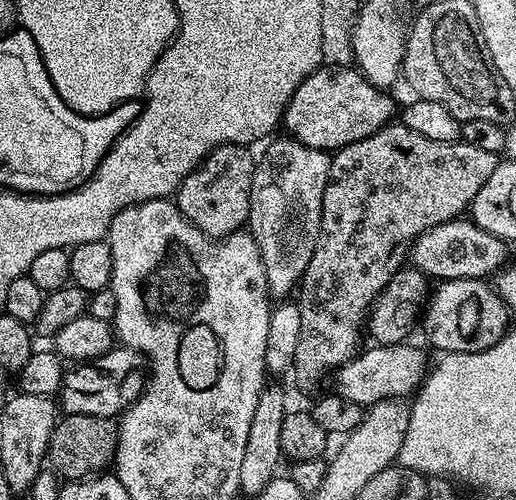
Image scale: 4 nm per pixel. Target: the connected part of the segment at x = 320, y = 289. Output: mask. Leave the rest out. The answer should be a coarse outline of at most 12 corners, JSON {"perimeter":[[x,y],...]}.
{"perimeter":[[402,123],[335,150],[294,374],[361,352],[418,235],[497,154]]}

